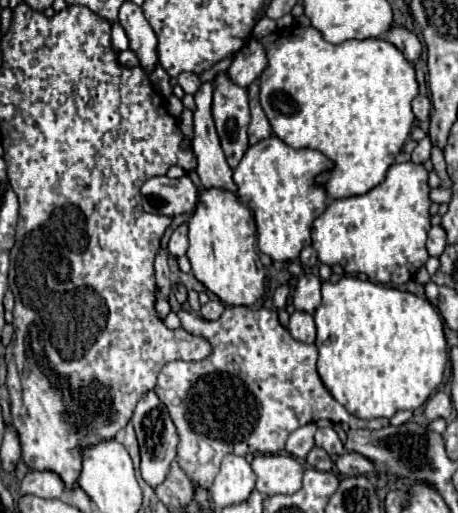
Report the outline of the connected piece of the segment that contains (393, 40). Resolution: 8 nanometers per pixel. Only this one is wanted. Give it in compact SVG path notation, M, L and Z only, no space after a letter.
M394 26L386 36L384 36L390 44L394 44L408 62L416 62L422 54L422 44L418 40L418 36L414 32L408 32L406 28Z

